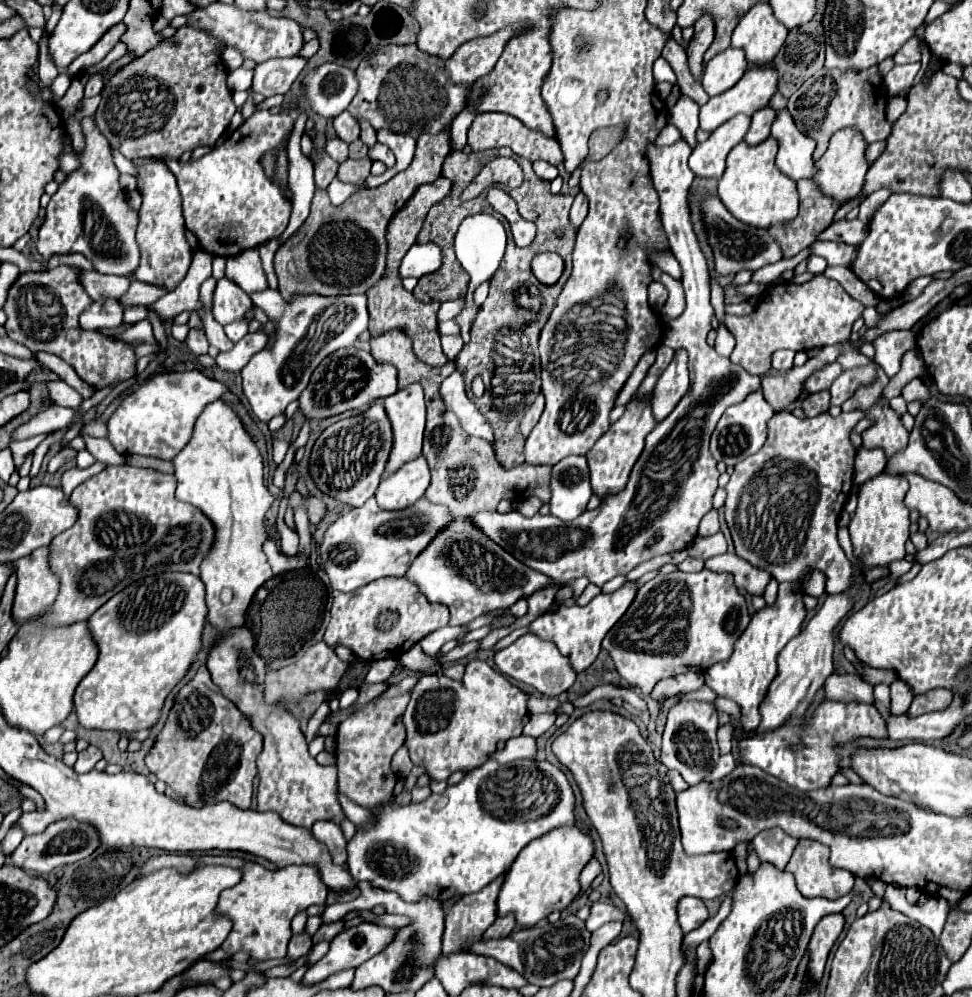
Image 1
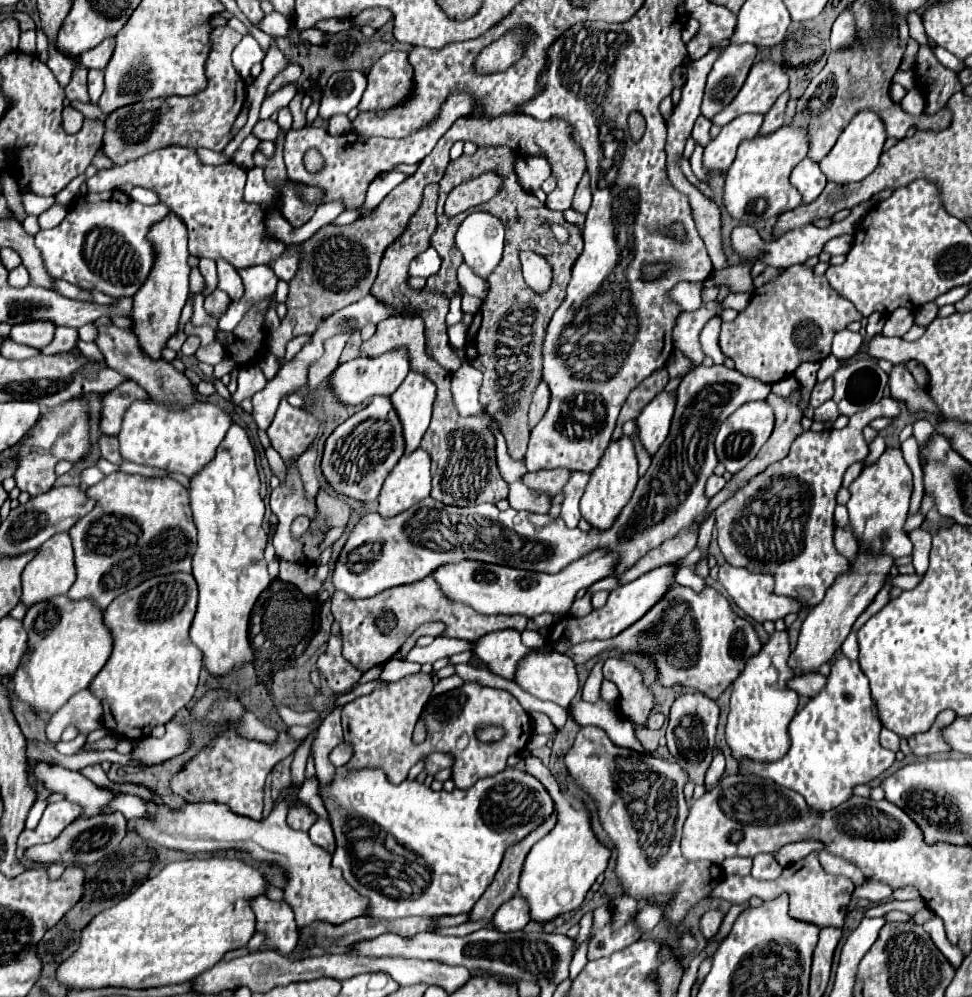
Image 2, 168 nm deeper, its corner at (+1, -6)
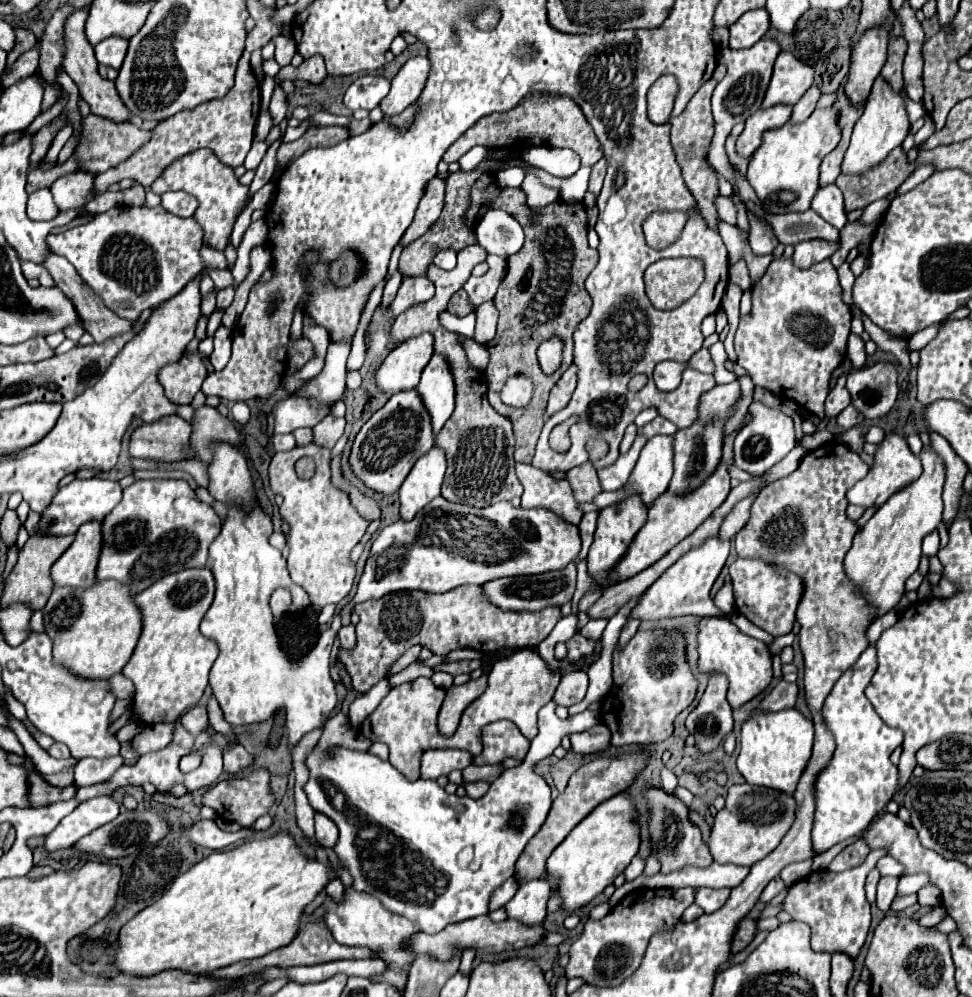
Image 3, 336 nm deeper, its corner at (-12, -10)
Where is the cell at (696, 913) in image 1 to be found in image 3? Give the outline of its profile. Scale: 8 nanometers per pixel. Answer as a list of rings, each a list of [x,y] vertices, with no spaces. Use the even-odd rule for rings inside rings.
[[[744,918],[738,926],[738,932],[734,936],[734,942],[732,942],[732,950],[738,954],[742,950],[746,950],[746,946],[754,940],[756,936],[756,920],[752,918]]]

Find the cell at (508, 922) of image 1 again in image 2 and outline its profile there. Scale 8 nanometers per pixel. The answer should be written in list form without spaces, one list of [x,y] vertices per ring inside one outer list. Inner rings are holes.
[[[515,894],[511,900],[507,900],[507,904],[503,904],[493,916],[493,924],[499,932],[521,930],[529,920],[531,918],[527,916],[527,904],[523,904],[523,900],[519,900],[519,894]]]

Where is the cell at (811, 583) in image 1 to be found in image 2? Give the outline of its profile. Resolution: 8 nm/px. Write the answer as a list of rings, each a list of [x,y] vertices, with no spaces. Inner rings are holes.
[[[723,564],[719,566],[719,574],[717,574],[717,582],[723,584],[723,588],[727,590],[727,594],[733,598],[733,602],[747,614],[751,616],[753,620],[757,622],[765,622],[765,620],[779,620],[779,618],[785,618],[787,614],[791,612],[801,612],[803,610],[803,604],[795,598],[789,598],[789,596],[777,596],[773,592],[773,580],[771,576],[765,576],[765,574],[753,574],[749,572],[747,568],[735,568],[731,564]]]

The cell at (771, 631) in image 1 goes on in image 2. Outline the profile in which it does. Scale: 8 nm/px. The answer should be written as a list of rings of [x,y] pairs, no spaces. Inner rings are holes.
[[[787,630],[773,632],[769,636],[769,640],[761,646],[761,650],[747,658],[745,668],[731,682],[731,710],[729,710],[729,720],[727,720],[725,730],[727,730],[727,744],[735,756],[735,760],[739,760],[739,758],[779,760],[779,756],[783,756],[783,752],[787,752],[787,724],[791,722],[791,716],[795,716],[795,710],[797,710],[797,692],[789,688],[789,680],[795,678],[793,670],[787,664],[789,656],[791,656],[791,648],[789,648]]]

